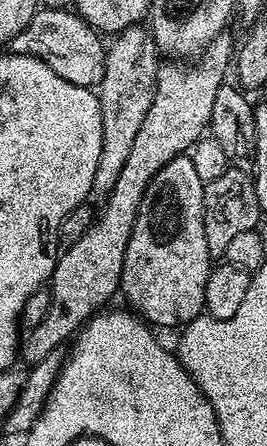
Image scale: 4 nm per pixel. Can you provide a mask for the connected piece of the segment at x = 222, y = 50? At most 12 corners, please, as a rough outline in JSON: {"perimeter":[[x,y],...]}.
{"perimeter":[[235,40],[158,67],[93,224],[58,255],[32,366],[118,295],[143,194],[211,122]]}

